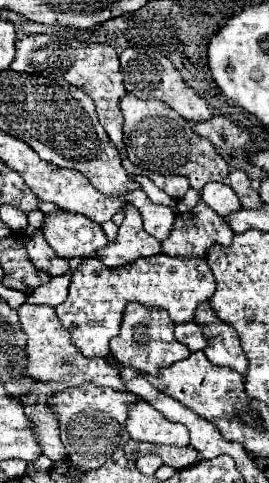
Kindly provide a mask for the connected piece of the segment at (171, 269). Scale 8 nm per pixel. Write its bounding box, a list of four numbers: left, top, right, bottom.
[55,254,215,358]

